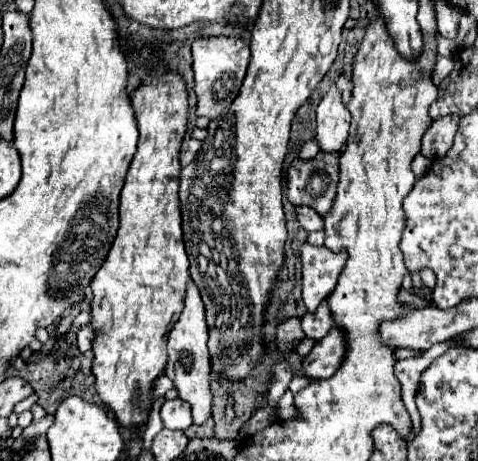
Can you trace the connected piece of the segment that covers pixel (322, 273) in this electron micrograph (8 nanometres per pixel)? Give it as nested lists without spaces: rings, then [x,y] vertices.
[[[306,242],[302,246],[302,298],[308,312],[314,312],[318,304],[334,290],[338,274],[346,262],[346,252],[332,252],[326,246],[314,246]]]

